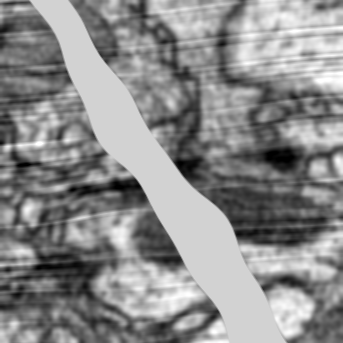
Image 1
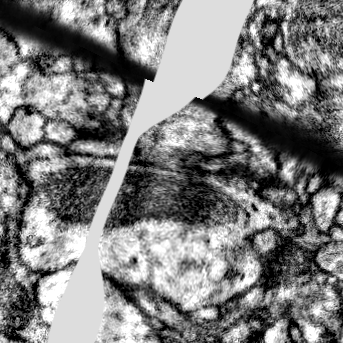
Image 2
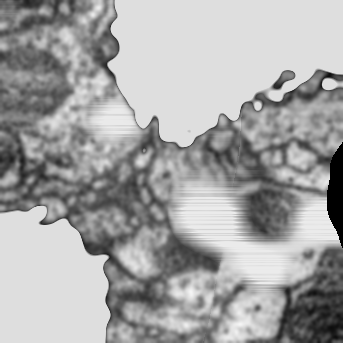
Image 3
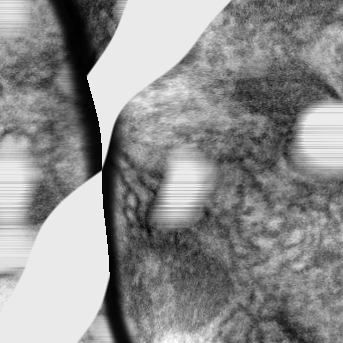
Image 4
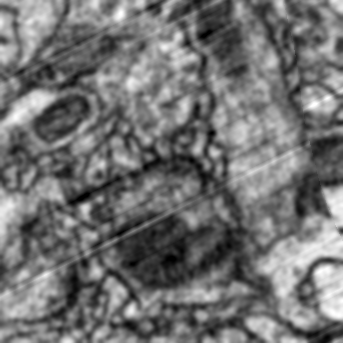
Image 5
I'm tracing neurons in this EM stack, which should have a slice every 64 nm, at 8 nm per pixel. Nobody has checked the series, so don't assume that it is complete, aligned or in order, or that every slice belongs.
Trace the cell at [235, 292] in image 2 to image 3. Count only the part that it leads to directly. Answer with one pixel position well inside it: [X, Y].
[260, 232]

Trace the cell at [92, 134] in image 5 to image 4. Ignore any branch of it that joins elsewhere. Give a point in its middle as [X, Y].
[276, 187]

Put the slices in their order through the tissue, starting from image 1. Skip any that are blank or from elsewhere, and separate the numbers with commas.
1, 2, 3, 4, 5

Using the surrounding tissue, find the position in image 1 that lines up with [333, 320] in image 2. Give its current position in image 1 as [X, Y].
[17, 322]

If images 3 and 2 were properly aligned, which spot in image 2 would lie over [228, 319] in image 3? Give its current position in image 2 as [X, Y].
[131, 327]

